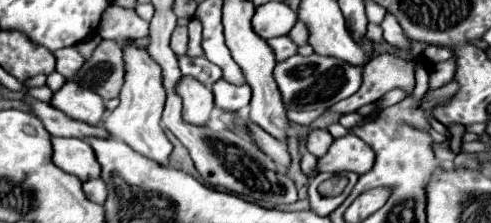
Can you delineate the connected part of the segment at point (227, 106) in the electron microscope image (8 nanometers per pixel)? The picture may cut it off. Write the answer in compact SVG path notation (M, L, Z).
M225 79L213 83L215 105L223 111L239 111L249 105L251 101L251 87L249 85L233 85Z

